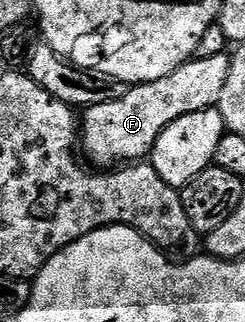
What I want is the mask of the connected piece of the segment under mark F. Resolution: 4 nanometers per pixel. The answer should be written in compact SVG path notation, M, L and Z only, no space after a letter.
M228 52L211 55L211 59L199 59L194 56L193 60L171 71L171 75L163 75L163 79L130 87L127 95L123 95L123 99L111 99L107 103L88 106L79 117L79 145L84 156L97 167L117 167L122 163L137 163L148 158L159 135L171 123L175 123L175 119L216 106L219 94L223 92L223 86L227 83L229 59Z

